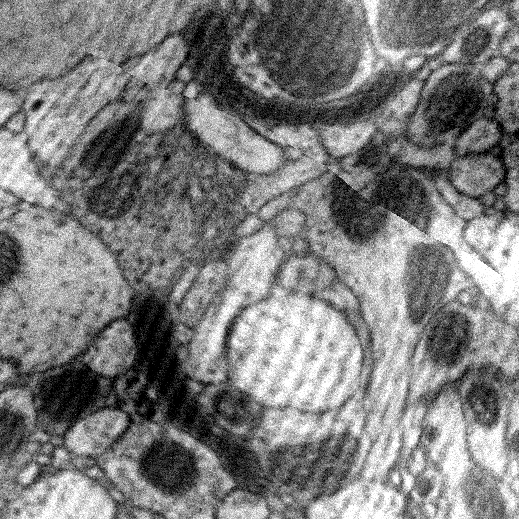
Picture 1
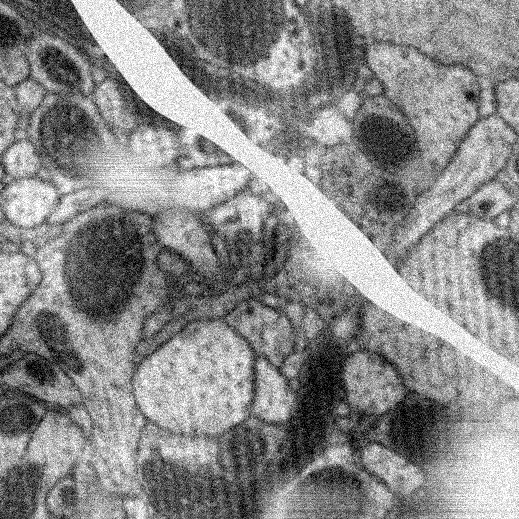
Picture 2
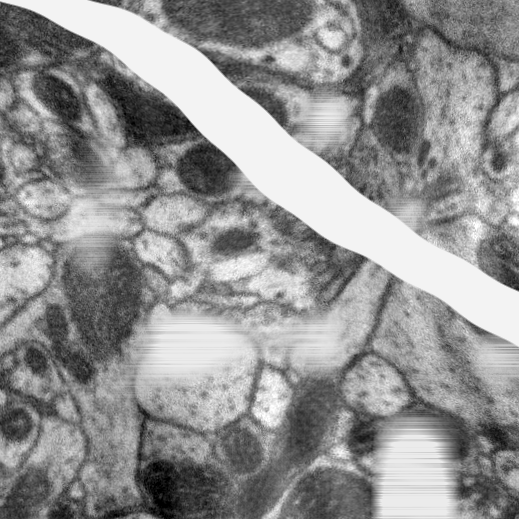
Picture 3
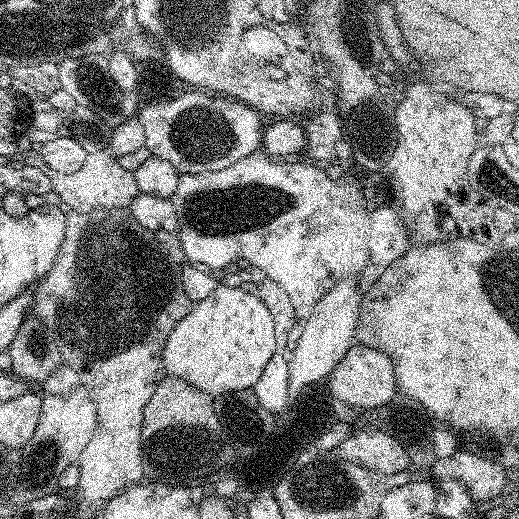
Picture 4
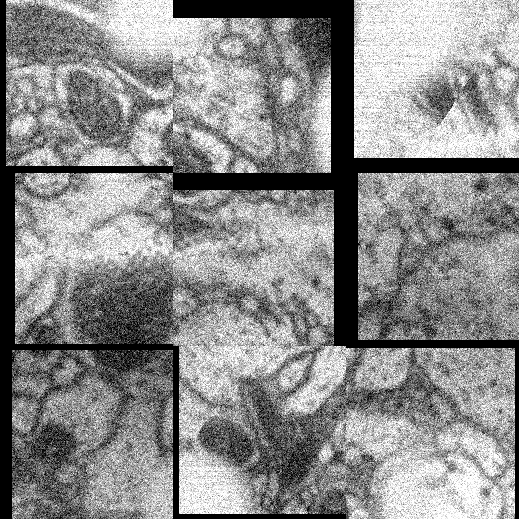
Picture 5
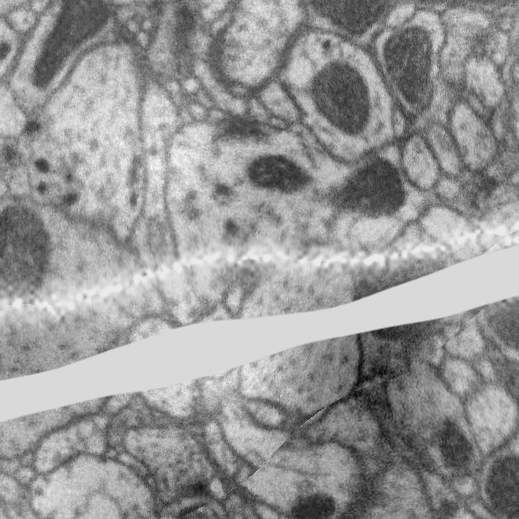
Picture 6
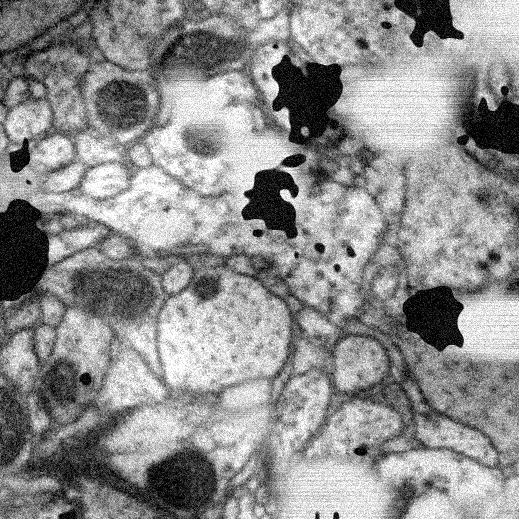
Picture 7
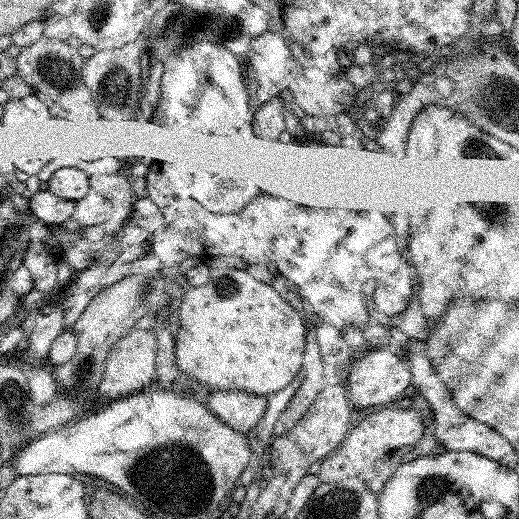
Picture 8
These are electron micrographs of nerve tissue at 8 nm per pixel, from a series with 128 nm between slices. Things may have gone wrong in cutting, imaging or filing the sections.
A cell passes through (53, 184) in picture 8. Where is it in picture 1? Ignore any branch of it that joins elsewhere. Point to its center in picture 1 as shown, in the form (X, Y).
(473, 174)

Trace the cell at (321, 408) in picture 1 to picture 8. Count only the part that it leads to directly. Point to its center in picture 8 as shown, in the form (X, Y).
(246, 328)

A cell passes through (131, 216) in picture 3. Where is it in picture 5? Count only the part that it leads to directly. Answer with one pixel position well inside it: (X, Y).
(64, 220)

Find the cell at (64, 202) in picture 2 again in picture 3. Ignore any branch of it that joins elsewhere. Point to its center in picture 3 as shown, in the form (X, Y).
(133, 200)

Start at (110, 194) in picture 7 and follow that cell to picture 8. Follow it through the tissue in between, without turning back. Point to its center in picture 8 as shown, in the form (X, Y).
(95, 210)

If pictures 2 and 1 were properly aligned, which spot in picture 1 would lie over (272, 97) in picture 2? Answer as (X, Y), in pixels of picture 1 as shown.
(267, 110)

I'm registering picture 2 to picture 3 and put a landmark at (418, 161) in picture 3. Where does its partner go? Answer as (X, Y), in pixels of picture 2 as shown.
(410, 170)

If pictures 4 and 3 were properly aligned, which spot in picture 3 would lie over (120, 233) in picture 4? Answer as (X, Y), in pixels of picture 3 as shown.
(104, 267)

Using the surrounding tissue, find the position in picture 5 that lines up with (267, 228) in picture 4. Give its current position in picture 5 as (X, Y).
(261, 257)

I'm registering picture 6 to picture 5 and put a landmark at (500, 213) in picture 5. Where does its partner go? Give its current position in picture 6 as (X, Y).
(61, 168)

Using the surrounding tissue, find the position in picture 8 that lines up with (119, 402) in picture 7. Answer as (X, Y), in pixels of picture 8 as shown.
(130, 397)

